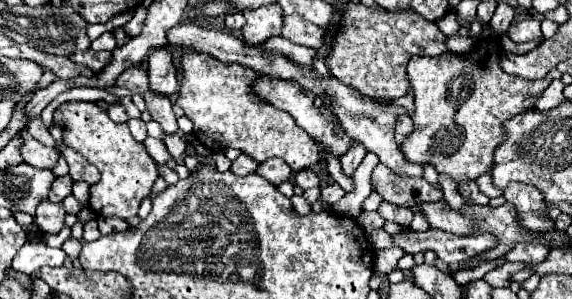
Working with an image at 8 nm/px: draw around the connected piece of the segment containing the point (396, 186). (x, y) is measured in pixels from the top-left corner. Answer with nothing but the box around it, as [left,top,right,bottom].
[372,165,444,205]

